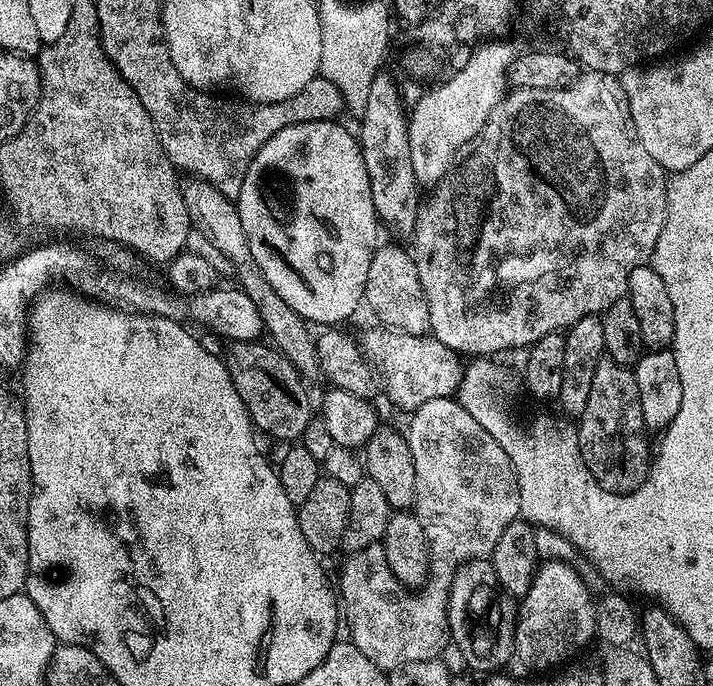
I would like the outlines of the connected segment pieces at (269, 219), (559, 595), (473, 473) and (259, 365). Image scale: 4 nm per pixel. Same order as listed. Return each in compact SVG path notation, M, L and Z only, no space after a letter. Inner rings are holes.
M336 120L290 124L254 153L239 181L240 191L234 197L236 213L240 215L242 230L246 230L246 242L250 242L250 254L258 262L258 270L270 282L274 294L304 321L319 326L335 325L347 308L361 303L366 270L374 251L372 235L378 225L359 139Z
M548 560L532 573L532 580L522 594L520 613L514 623L514 652L528 664L540 670L559 665L567 652L584 644L596 632L594 596L588 593L584 580L568 564L560 560Z
M452 396L430 398L411 413L406 435L414 468L414 511L428 543L428 575L419 590L409 594L392 575L383 543L373 542L355 549L344 564L338 584L342 620L348 623L350 643L385 670L397 668L405 660L427 657L437 651L448 632L448 591L456 569L466 560L491 554L502 530L520 516L516 471L500 445Z
M260 340L231 341L225 347L223 362L248 415L252 417L253 425L259 431L261 428L269 432L276 440L299 441L310 421L308 396L304 393L305 381L279 349Z

